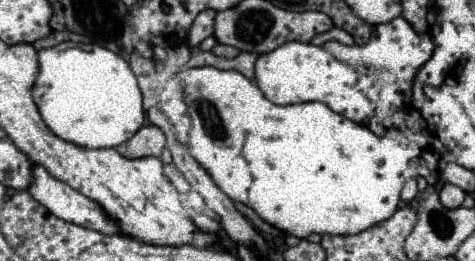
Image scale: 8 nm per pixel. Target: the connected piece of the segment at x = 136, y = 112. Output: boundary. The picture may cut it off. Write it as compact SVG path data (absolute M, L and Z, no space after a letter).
M71 41L59 43L51 49L39 51L39 75L33 85L33 101L45 121L45 125L59 137L83 149L105 149L119 147L123 141L129 141L145 123L143 97L131 71L129 63L117 53L99 47L95 51L85 51L71 45Z

